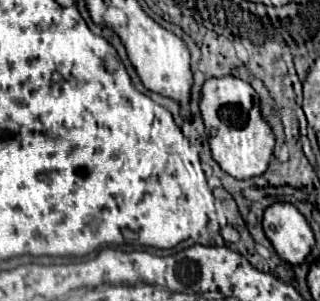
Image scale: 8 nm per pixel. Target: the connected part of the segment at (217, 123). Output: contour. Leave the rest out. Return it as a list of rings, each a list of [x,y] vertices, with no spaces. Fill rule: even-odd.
[[[231,75],[221,79],[207,79],[203,85],[203,97],[199,107],[205,121],[205,131],[209,135],[211,153],[219,167],[235,179],[251,179],[263,175],[273,155],[275,135],[261,115],[255,89],[249,83]]]

